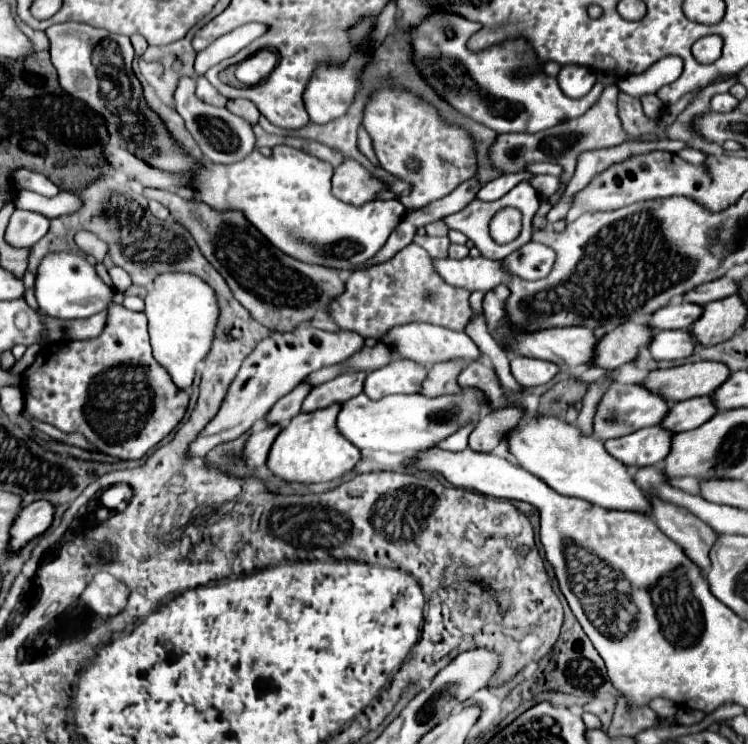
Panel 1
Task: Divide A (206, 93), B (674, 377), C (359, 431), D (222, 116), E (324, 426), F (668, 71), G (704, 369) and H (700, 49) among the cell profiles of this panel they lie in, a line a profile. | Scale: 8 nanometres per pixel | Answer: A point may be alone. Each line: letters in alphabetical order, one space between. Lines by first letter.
A
B G
C
D
E
F
H

